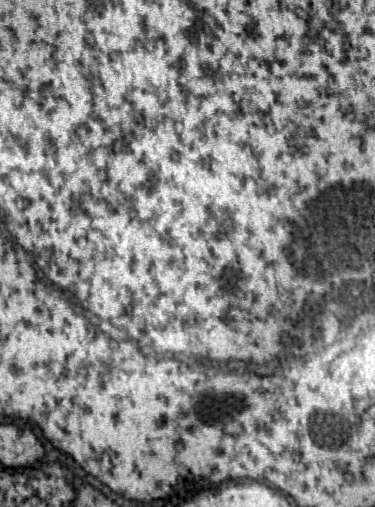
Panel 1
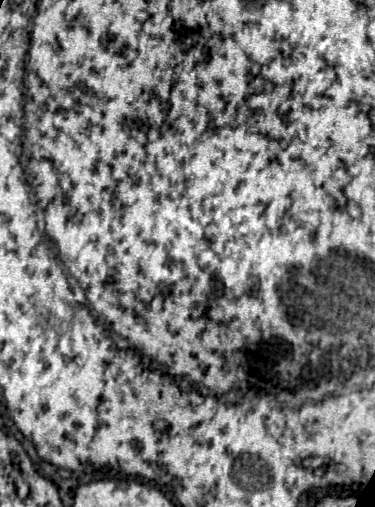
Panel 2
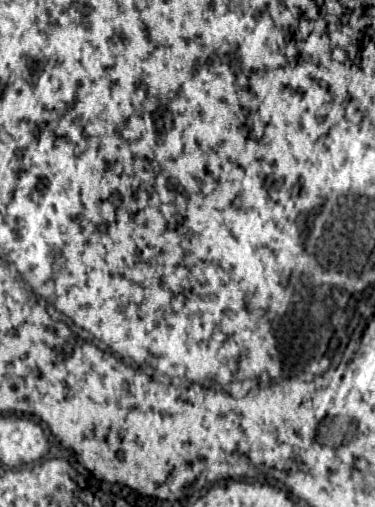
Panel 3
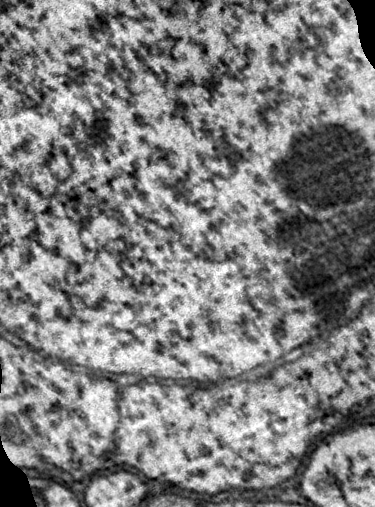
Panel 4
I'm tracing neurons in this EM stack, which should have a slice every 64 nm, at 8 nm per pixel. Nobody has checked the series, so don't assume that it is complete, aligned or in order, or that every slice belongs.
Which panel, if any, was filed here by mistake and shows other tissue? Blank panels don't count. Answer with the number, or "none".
none

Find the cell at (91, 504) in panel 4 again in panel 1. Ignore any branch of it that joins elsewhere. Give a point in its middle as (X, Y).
(16, 447)

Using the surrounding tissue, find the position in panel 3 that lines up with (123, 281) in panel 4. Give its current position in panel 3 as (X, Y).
(117, 250)

